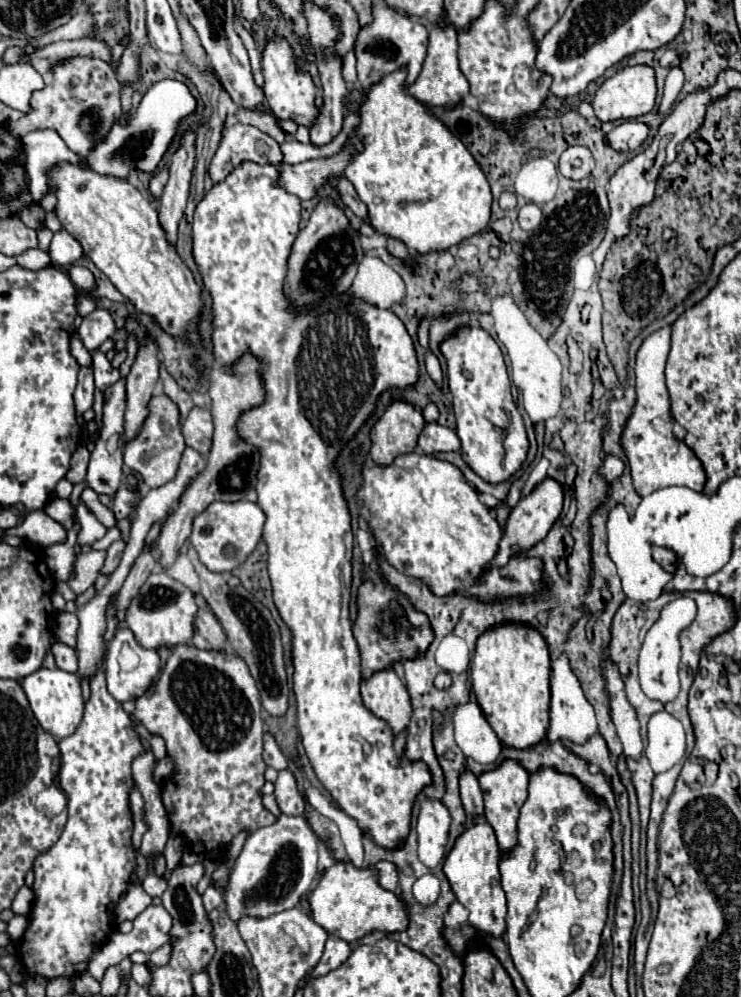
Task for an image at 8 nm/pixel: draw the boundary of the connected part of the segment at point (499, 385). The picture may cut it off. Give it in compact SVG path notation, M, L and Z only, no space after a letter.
M463 327L455 337L445 341L441 345L441 351L447 359L447 377L449 377L449 389L453 393L453 411L457 417L457 435L461 439L461 457L467 461L467 465L487 483L503 483L513 473L519 471L523 465L527 451L529 451L529 439L525 433L523 417L517 411L517 405L513 403L511 395L511 381L507 375L507 367L503 361L503 353L499 345L493 341L489 333L485 333L479 327Z

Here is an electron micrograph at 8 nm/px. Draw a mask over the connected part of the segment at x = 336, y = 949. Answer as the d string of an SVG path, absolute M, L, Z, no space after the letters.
M329 939L325 943L325 953L323 953L319 965L313 971L313 977L321 977L321 975L325 975L325 973L329 973L329 971L333 971L337 967L341 967L347 961L349 953L351 953L351 945L347 941Z

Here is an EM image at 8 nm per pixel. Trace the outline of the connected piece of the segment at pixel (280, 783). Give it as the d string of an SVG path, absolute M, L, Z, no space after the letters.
M279 771L279 777L275 781L275 797L279 803L279 809L285 815L303 815L305 813L305 799L297 791L297 781L291 775L291 771Z

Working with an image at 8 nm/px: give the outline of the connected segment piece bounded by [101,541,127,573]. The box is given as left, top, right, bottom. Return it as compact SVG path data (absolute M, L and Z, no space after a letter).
M115 541L109 549L107 549L107 559L105 559L105 565L101 569L101 573L113 573L115 567L119 565L121 561L121 555L123 555L123 549L125 549L125 541Z

